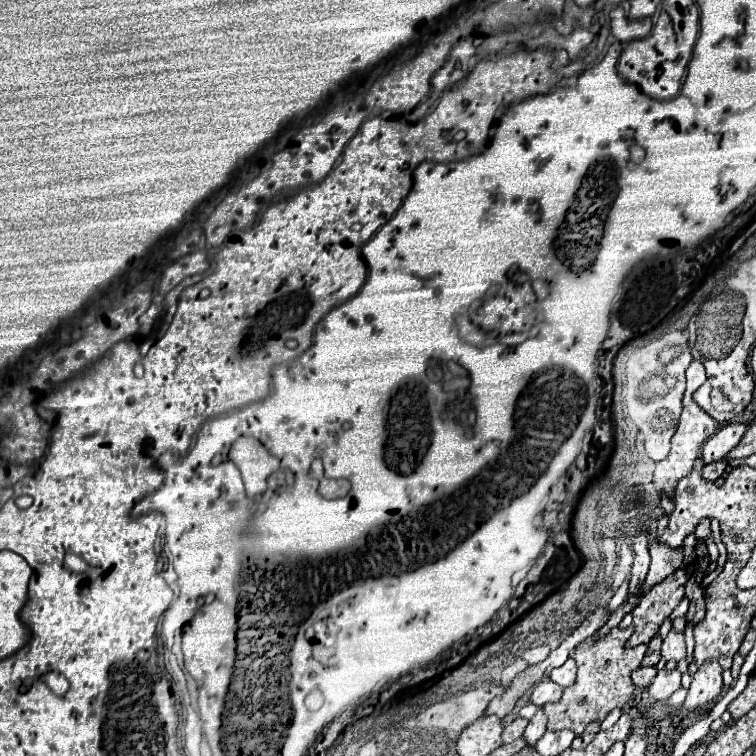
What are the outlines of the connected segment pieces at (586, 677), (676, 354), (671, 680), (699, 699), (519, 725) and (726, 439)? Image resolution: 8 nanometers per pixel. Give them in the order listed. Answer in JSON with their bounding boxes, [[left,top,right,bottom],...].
[[543,626,647,736],[627,330,691,462],[647,668,681,700],[685,660,723,710],[503,718,529,744],[701,424,747,464]]

